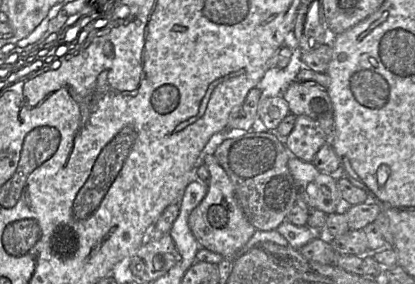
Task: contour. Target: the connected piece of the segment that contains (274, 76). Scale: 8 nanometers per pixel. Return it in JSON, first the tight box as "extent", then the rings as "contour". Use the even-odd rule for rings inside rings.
{"extent":[256,51,302,96],"contour":[[[299,51],[294,52],[286,68],[274,67],[269,69],[256,87],[260,89],[263,96],[283,96],[287,87],[297,81],[296,77],[302,66]]]}

